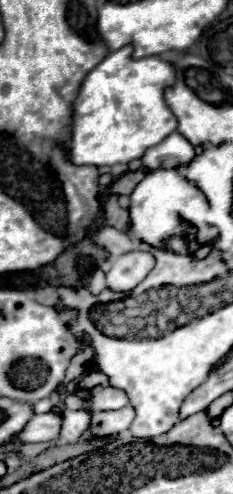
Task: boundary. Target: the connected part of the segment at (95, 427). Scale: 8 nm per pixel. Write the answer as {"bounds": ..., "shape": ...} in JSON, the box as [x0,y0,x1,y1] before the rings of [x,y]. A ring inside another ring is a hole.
{"bounds":[84,404,136,438],"shape":[[[130,404],[112,412],[96,412],[92,414],[92,428],[84,438],[90,438],[90,436],[102,438],[112,434],[122,434],[124,430],[130,428],[134,416],[136,416],[136,410]]]}

